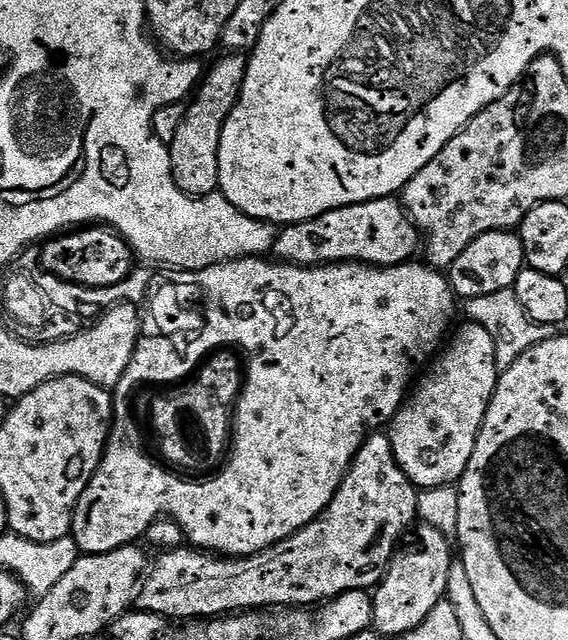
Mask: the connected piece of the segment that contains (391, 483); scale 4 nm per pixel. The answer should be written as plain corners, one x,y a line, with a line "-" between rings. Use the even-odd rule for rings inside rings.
383,430
372,431
371,435
368,436
367,441
361,446
361,450
357,450
357,454
353,458
353,462
349,466
349,470
345,474
345,478
337,490
337,494
333,498
333,502
329,502
329,506
325,506
325,510
321,510
321,514
317,514
317,518
313,518
313,522
309,522
309,526
305,526
301,530
297,530
297,534
293,534
289,538
285,538
281,542
277,542
273,546
267,547
265,550
251,556
221,557
217,554
209,553
205,550
196,549
191,546
184,546
175,551
159,552
158,555
156,555
156,560
154,557
153,567
150,571
148,571
143,581
143,586
139,590
137,607
141,610
149,610
153,614
162,616
167,620
179,618
179,621
185,622
193,619
208,620
217,618
221,615
244,612
248,610
279,610
284,606
311,606
307,604
315,604
314,606
319,606
324,602
334,600
335,597
345,594
346,592
362,592
368,587
367,572
373,571
374,568
381,567
380,569
382,569
384,565
386,565
388,561
396,555
397,549
400,547
398,544
399,539
403,536
403,531
405,531
411,523
413,523
412,525
416,523
419,515
418,498
419,492
415,487
415,483
408,478
405,474
405,470
401,470
401,466
393,454
393,442
391,441
390,435

